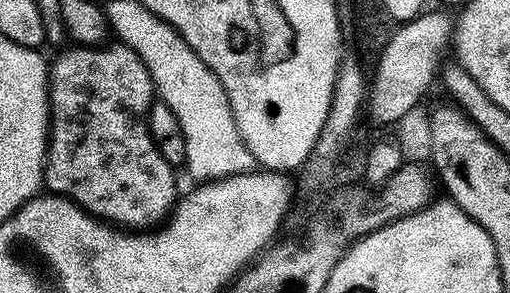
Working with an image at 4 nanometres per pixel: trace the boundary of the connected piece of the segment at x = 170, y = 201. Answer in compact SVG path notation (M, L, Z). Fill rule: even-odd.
M104 44L102 47L71 47L68 53L60 52L60 57L53 61L49 69L49 92L51 95L51 131L47 146L47 160L45 162L45 185L52 194L69 197L76 205L81 205L85 212L98 217L107 223L114 223L123 231L151 231L156 228L174 210L180 200L179 185L175 182L176 170L161 155L151 138L149 118L151 106L156 104L157 94L155 80L145 67L143 60L136 55L134 48L127 45Z

